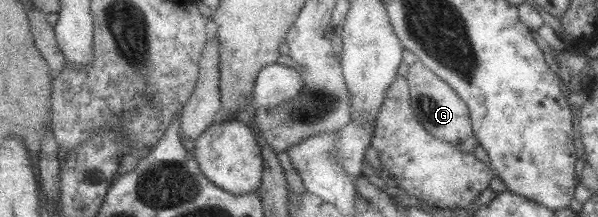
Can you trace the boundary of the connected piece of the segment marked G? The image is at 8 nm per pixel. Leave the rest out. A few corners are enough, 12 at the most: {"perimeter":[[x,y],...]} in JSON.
{"perimeter":[[419,60],[408,65],[412,111],[431,137],[473,154],[467,106]]}

